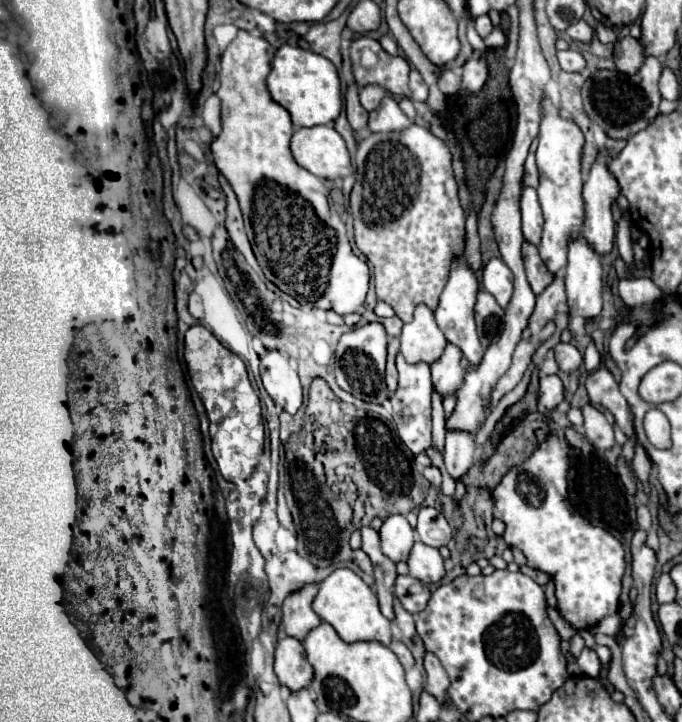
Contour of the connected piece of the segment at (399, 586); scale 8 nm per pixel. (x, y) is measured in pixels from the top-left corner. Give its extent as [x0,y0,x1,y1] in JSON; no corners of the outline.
[394,576,430,614]

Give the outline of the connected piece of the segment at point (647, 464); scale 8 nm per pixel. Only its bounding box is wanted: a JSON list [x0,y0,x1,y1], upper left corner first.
[632,444,652,496]

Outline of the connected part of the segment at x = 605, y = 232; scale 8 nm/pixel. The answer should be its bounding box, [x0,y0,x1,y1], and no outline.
[582,148,618,256]

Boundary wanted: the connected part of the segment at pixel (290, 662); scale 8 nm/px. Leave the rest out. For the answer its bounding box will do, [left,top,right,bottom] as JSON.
[276,638,314,692]

